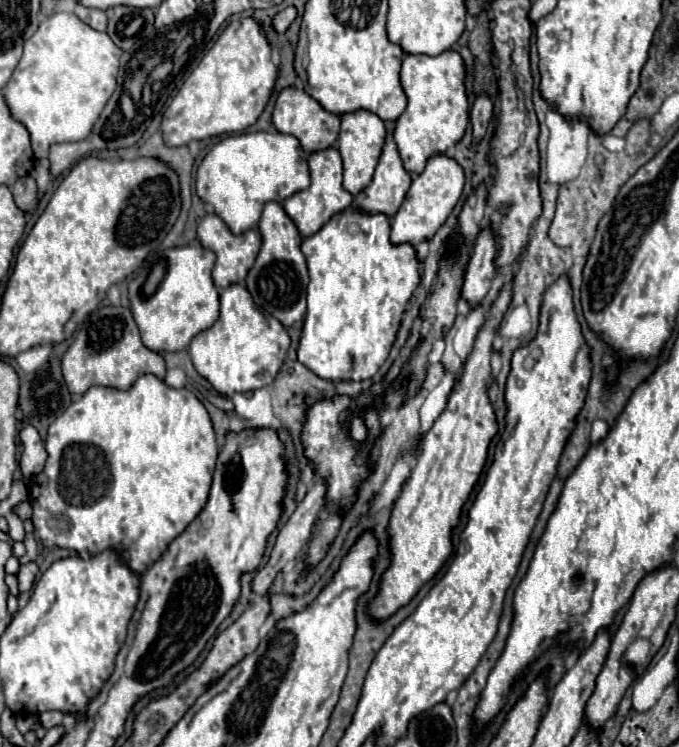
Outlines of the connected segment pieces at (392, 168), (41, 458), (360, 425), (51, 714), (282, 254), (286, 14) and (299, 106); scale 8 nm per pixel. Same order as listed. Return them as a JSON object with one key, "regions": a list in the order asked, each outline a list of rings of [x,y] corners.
{"regions":[[[[389,130],[373,180],[357,194],[357,206],[363,208],[363,212],[383,212],[393,216],[399,210],[409,186],[411,174],[405,170],[393,132]]],[[[25,424],[21,428],[21,432],[19,432],[19,438],[21,438],[21,444],[23,444],[19,466],[21,466],[23,478],[31,480],[33,476],[37,476],[43,470],[47,452],[45,452],[43,440],[41,440],[41,436],[39,436],[39,432],[37,432],[35,426]]],[[[355,414],[355,418],[351,420],[351,424],[349,424],[349,436],[351,436],[357,444],[363,444],[363,442],[367,440],[369,430],[367,430],[367,424],[365,424],[365,420],[363,420],[361,414]]],[[[49,710],[49,712],[43,712],[39,714],[39,720],[45,728],[53,728],[53,726],[63,726],[63,712],[59,710]]],[[[267,202],[259,220],[259,232],[263,236],[261,252],[247,274],[247,290],[255,304],[269,316],[275,316],[285,328],[305,316],[305,296],[309,284],[307,262],[301,252],[301,234],[295,222],[287,216],[279,202]]],[[[291,6],[291,8],[285,8],[283,12],[279,12],[279,14],[273,18],[273,24],[275,24],[277,32],[285,32],[287,26],[295,20],[295,16],[297,16],[297,10],[295,10],[293,6]]],[[[283,88],[277,96],[275,110],[273,110],[273,126],[283,132],[291,134],[301,142],[301,148],[305,152],[317,152],[329,146],[335,146],[337,134],[339,134],[339,116],[327,112],[315,98],[311,98],[305,90],[299,88]]]]}

